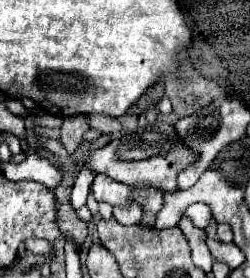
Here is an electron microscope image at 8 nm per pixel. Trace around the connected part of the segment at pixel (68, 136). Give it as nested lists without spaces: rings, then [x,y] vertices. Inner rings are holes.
[[[71,116],[71,118],[65,118],[63,124],[61,124],[61,144],[73,152],[79,148],[81,140],[83,140],[83,134],[89,130],[87,126],[87,118],[85,116]]]

